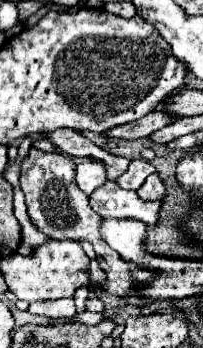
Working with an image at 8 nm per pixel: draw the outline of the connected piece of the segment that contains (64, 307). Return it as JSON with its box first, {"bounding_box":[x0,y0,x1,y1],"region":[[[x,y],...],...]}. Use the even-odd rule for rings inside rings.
{"bounding_box":[28,299,76,319],"region":[[[60,299],[60,301],[52,301],[52,303],[32,303],[28,307],[28,311],[34,315],[44,315],[44,317],[70,319],[76,315],[76,305],[72,299]]]}

